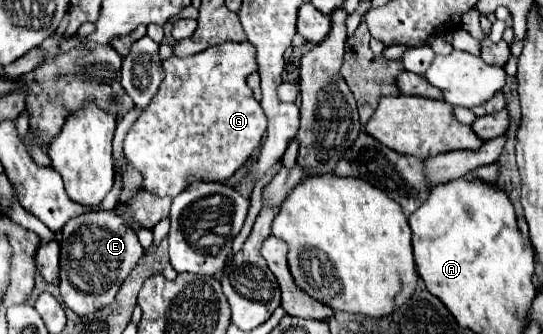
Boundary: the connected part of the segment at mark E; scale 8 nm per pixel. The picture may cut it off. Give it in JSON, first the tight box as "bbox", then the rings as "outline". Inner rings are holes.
{"bbox":[61,211,143,315],"outline":[[[89,211],[67,221],[61,231],[61,299],[77,315],[93,315],[107,307],[127,275],[143,257],[137,233],[115,211]]]}

